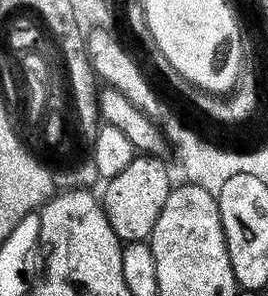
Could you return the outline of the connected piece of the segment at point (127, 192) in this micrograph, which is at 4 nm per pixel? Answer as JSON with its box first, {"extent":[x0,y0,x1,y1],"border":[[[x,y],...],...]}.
{"extent":[102,155,172,243],"border":[[[151,155],[133,156],[132,161],[122,167],[122,171],[118,171],[118,175],[107,178],[105,185],[108,186],[102,192],[102,204],[114,235],[118,235],[122,243],[148,241],[154,231],[154,223],[158,223],[158,215],[162,215],[162,207],[172,190],[167,164],[161,158]]]}

